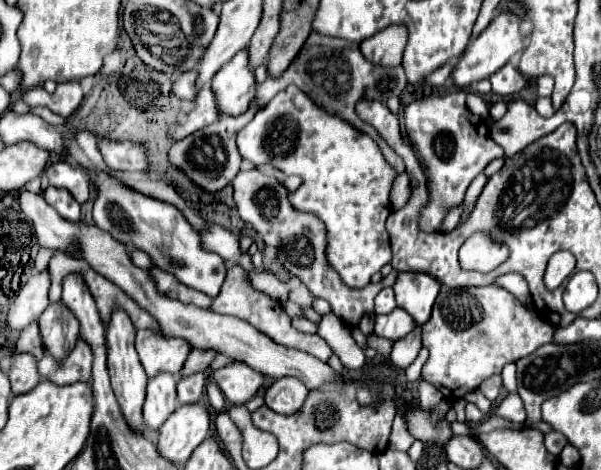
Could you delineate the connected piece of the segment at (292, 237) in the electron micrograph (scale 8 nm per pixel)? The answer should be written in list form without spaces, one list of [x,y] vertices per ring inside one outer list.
[[[249,169],[249,171],[239,171],[239,175],[233,179],[233,197],[237,211],[243,221],[255,225],[255,229],[265,237],[269,237],[271,231],[275,231],[281,237],[281,261],[291,261],[297,263],[297,269],[293,273],[307,285],[307,289],[325,301],[331,303],[333,313],[341,317],[347,325],[357,325],[363,313],[373,313],[373,299],[375,295],[391,285],[395,281],[395,270],[391,275],[387,275],[379,285],[369,283],[369,287],[363,289],[351,289],[347,287],[339,273],[329,265],[327,261],[327,231],[325,225],[313,217],[311,213],[297,211],[289,203],[289,191],[283,183],[279,183],[275,177],[263,175],[259,169]]]

